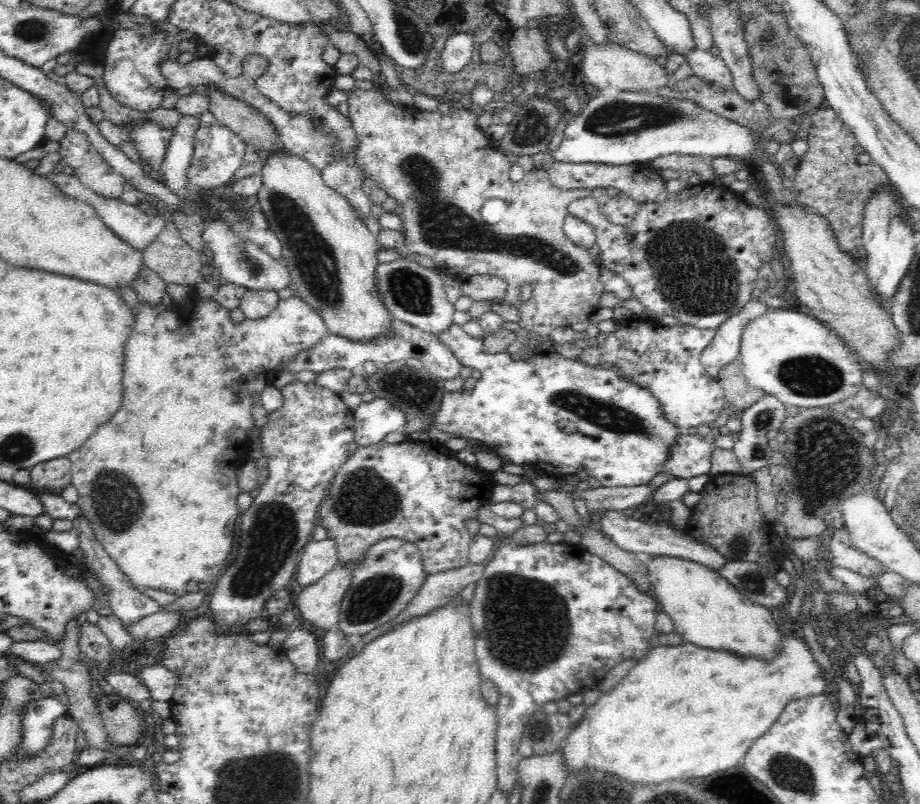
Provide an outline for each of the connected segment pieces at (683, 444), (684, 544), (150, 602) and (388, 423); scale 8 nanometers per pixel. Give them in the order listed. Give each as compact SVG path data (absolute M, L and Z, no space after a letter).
M699 435L676 436L662 471L670 478L694 478L710 471L714 446Z
M604 510L599 511L594 517L592 524L606 535L618 548L629 553L640 554L645 552L652 556L682 557L692 560L698 564L706 565L708 568L720 570L729 560L720 555L714 547L708 543L702 543L689 536L685 530L661 524L647 524L646 522L624 515L623 511Z
M83 516L74 518L73 528L74 531L78 533L80 541L79 548L86 559L85 568L90 572L94 572L98 577L100 584L102 584L103 588L107 590L105 594L108 597L108 606L113 614L122 621L122 624L125 627L130 626L130 624L134 624L134 622L142 620L145 616L154 614L160 610L161 606L159 606L156 601L146 596L146 594L140 593L140 591L136 589L135 584L132 583L132 581L130 581L122 571L120 571L120 567L118 567L114 560L110 558L110 555L106 550L104 550L102 544L98 542L92 528L90 528L90 524Z
M386 398L362 402L353 411L353 440L358 448L378 444L391 432L402 431L407 419L401 408L395 408Z

